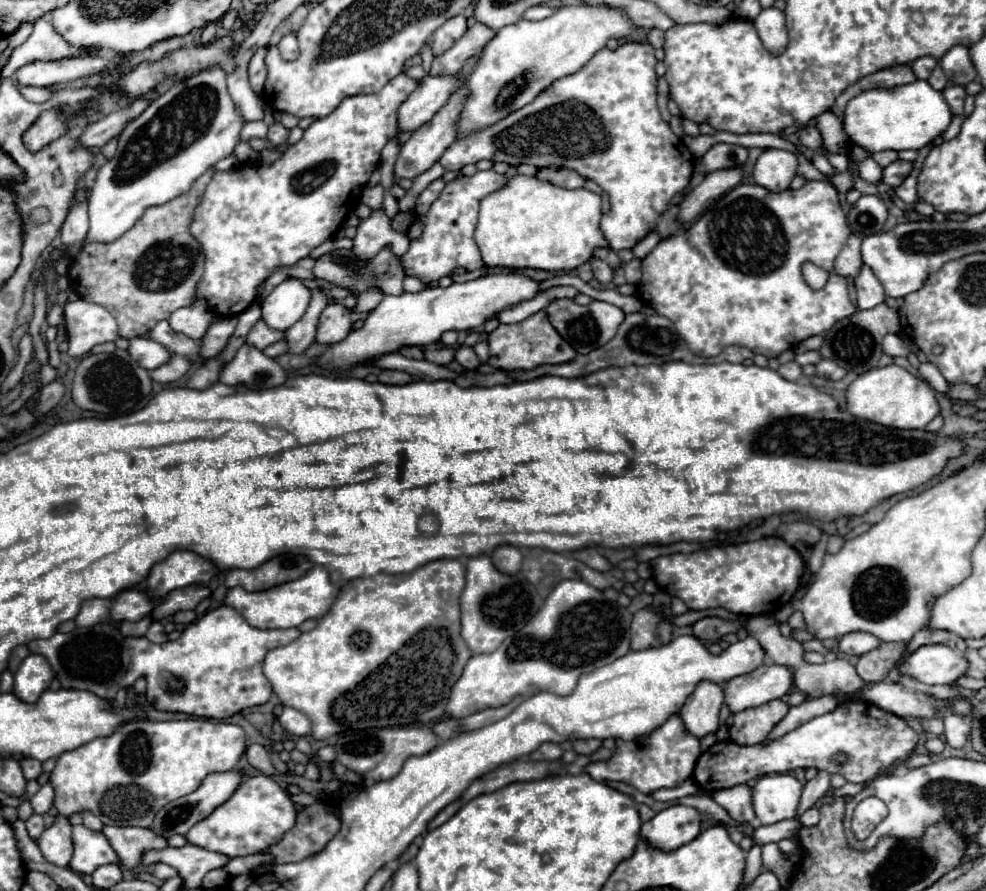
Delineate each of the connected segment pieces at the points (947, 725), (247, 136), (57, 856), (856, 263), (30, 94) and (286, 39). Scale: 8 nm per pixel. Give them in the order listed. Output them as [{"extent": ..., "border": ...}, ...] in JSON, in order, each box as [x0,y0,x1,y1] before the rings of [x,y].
[{"extent":[944,713,970,749],"border":[[[946,713],[944,715],[944,737],[950,747],[954,747],[954,749],[964,747],[964,743],[970,737],[970,721],[964,717]]]},{"extent":[242,121,268,141],"border":[[[252,121],[252,123],[246,123],[244,129],[242,129],[242,139],[244,141],[250,141],[250,139],[268,139],[268,125],[264,121]]]},{"extent":[38,815,72,867],"border":[[[56,815],[54,825],[40,835],[38,839],[40,851],[46,857],[46,861],[50,861],[52,865],[58,865],[58,867],[70,865],[70,859],[72,859],[70,829],[72,825],[68,823],[68,819],[62,815]]]},{"extent":[834,235,862,277],"border":[[[850,235],[846,245],[842,247],[840,255],[836,257],[834,263],[834,273],[840,277],[856,277],[862,265],[862,255],[860,255],[860,245],[862,239],[858,235]]]},{"extent":[14,81,52,103],"border":[[[14,81],[14,85],[18,87],[18,91],[28,99],[28,101],[34,101],[34,103],[42,103],[46,99],[50,99],[52,91],[46,89],[46,87],[20,87],[18,81]]]},{"extent":[278,33,298,59],"border":[[[288,33],[282,37],[282,41],[278,43],[278,49],[280,49],[280,55],[284,59],[296,59],[298,57],[298,39],[294,33]]]}]

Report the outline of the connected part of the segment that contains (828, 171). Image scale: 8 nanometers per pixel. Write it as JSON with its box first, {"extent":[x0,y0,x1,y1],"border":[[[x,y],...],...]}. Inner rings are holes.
{"extent":[812,153,836,175],"border":[[[814,153],[814,157],[812,157],[812,165],[814,165],[820,173],[824,173],[824,175],[834,175],[834,173],[836,173],[834,167],[830,165],[830,161],[828,161],[822,153]]]}

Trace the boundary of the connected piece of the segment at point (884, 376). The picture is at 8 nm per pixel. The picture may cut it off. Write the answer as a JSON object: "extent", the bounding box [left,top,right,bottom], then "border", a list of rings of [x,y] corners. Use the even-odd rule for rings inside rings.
{"extent":[846,365,940,429],"border":[[[898,365],[878,367],[866,371],[864,375],[858,375],[858,379],[846,389],[846,399],[846,409],[854,417],[868,419],[894,429],[924,429],[940,413],[940,403],[930,383]]]}

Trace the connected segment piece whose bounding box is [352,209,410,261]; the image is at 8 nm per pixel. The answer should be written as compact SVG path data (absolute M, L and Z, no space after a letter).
M384 209L372 211L368 219L364 219L358 225L358 233L354 237L354 253L360 261L372 259L382 247L390 245L394 255L404 255L408 251L408 237L402 233L396 233L390 225L390 219L386 217Z

